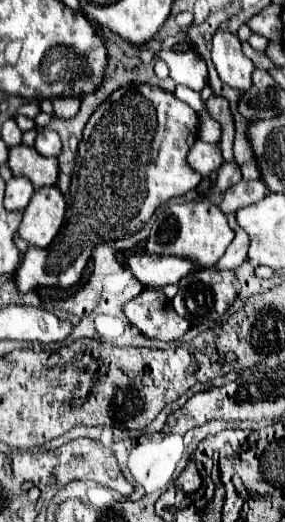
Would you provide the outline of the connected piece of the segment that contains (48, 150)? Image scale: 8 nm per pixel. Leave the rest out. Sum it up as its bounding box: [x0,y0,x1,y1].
[35,128,61,158]

